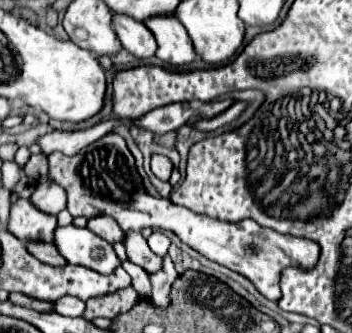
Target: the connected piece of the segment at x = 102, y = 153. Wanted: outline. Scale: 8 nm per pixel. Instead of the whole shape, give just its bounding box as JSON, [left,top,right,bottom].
[49,132,319,300]

